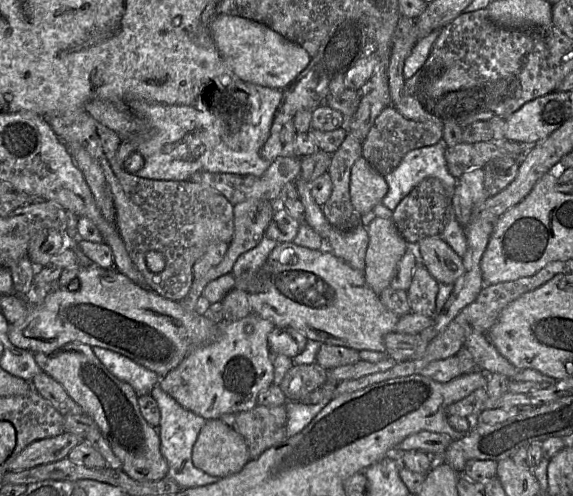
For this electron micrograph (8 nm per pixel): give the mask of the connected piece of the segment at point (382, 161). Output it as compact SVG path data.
M393 105L386 106L375 118L362 143L362 157L382 176L391 173L409 151L432 146L442 140L444 125L440 122L418 122L409 120L399 113Z

